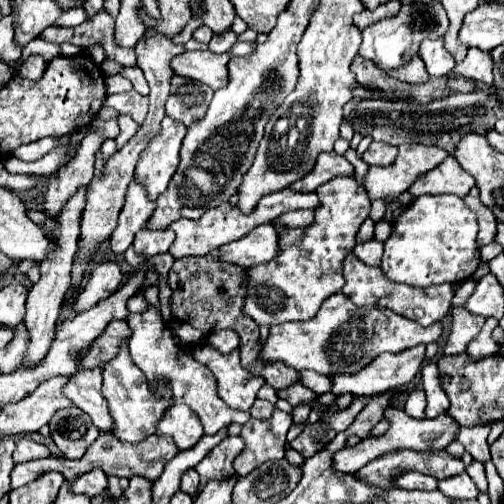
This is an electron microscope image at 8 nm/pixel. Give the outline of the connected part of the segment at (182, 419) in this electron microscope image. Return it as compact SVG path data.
M177 404L167 410L157 426L157 434L171 436L181 450L189 450L201 440L205 432L201 430L201 420L197 420L197 414L189 412L189 406Z

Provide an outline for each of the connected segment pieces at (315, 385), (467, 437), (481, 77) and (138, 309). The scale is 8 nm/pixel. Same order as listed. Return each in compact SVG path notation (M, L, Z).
M307 370L307 372L299 372L301 374L301 384L307 386L309 390L313 390L315 394L323 394L331 388L331 380L323 374L317 374L313 370Z
M473 426L473 428L461 428L457 434L457 440L465 446L465 450L473 458L485 458L491 460L489 444L487 444L489 426Z
M469 48L467 58L463 62L459 62L453 68L453 72L491 86L493 84L493 58L491 58L489 52L483 52L483 50L477 50L477 48Z
M139 291L133 295L127 302L127 308L132 313L142 313L145 308L144 291Z

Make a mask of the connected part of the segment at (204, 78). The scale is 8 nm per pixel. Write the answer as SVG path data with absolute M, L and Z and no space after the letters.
M197 50L197 52L185 52L177 58L173 58L171 66L173 66L175 74L199 80L199 82L211 86L213 90L219 90L229 84L227 60L229 60L229 54Z

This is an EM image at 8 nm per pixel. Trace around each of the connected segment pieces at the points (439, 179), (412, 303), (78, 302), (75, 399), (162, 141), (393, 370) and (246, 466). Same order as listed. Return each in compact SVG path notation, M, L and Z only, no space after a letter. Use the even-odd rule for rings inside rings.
M447 156L437 168L433 168L427 176L421 176L409 192L413 196L423 194L457 194L465 196L475 186L475 178L467 174L453 156Z
M349 254L345 260L345 268L343 268L343 276L345 276L345 286L343 286L343 294L347 298L351 298L357 306L379 306L379 308L389 308L409 320L419 322L421 326L431 326L433 322L441 320L449 308L451 308L451 298L453 298L453 286L449 284L441 284L441 286L429 286L425 290L417 290L413 286L401 286L397 282L389 282L389 278L385 278L385 274L381 274L381 268L371 268L367 264L363 264L355 254Z
M103 262L103 264L99 264L93 270L93 274L91 274L89 282L85 284L85 288L77 294L77 298L73 302L73 308L77 312L89 310L97 302L101 302L107 296L111 296L113 292L117 292L119 286L121 286L121 280L123 280L121 268L115 262Z
M101 368L93 370L79 370L75 376L69 378L69 382L63 386L63 394L83 412L87 412L93 420L93 424L101 432L111 432L113 420L109 414L109 406L105 402L105 396L101 394Z
M169 116L163 118L159 134L147 144L141 152L135 182L141 182L149 194L149 198L157 198L165 192L173 172L179 166L179 148L185 138L187 128L181 122L171 120Z
M413 346L409 350L401 350L401 354L381 354L369 366L365 366L365 370L359 370L357 374L331 374L329 376L333 380L331 394L341 396L341 394L351 392L355 396L375 396L375 394L381 394L385 390L393 390L393 388L405 386L421 370L423 358L425 358L425 346Z
M275 410L273 418L259 422L251 418L241 428L241 438L245 442L243 452L233 460L237 476L247 476L251 470L259 468L267 460L279 460L285 454L287 432L291 428L291 414Z

